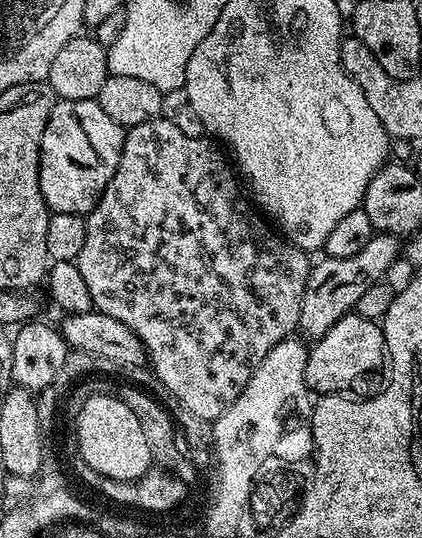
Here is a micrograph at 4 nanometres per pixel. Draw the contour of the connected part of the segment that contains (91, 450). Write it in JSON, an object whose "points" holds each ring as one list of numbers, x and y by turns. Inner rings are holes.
{"points":[[115,394,92,395,81,405,76,415,74,440,87,465,106,477,130,481,153,470,150,444,146,441,146,433,142,433,142,424]]}

